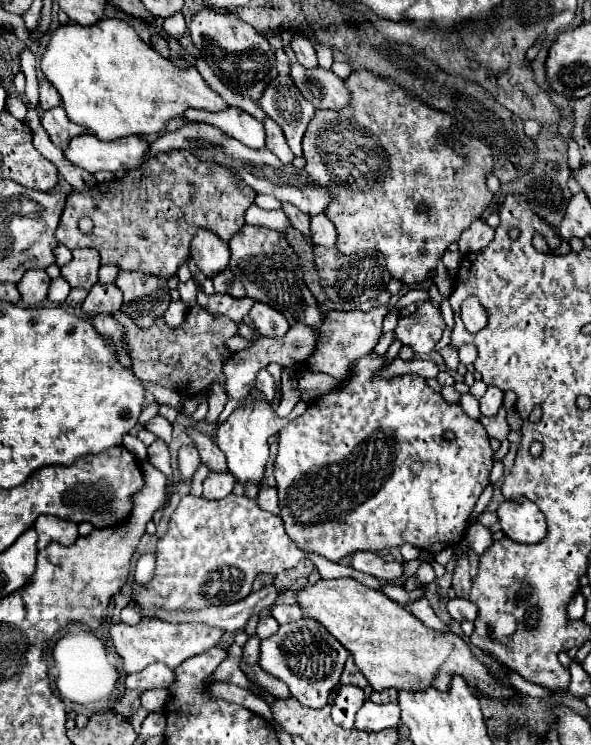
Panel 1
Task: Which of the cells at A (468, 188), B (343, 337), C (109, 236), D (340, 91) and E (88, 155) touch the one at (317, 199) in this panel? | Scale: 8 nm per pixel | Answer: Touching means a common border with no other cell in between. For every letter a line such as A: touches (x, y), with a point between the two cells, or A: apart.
A: touches (323, 185)
B: apart
C: touches (190, 152)
D: apart
E: touches (145, 153)

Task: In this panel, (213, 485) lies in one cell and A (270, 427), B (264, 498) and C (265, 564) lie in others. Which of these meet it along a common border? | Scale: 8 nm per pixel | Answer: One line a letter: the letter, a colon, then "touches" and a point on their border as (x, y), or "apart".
A: touches (232, 476)
B: apart
C: touches (215, 500)

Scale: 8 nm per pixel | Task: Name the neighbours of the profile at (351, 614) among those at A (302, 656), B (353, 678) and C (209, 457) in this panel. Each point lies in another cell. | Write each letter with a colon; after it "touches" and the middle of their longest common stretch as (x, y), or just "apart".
A: touches (328, 632)
B: touches (359, 670)
C: apart

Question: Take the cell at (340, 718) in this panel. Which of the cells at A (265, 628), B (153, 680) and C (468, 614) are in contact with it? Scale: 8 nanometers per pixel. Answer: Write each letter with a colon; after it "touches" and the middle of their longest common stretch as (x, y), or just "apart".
A: apart
B: apart
C: apart

